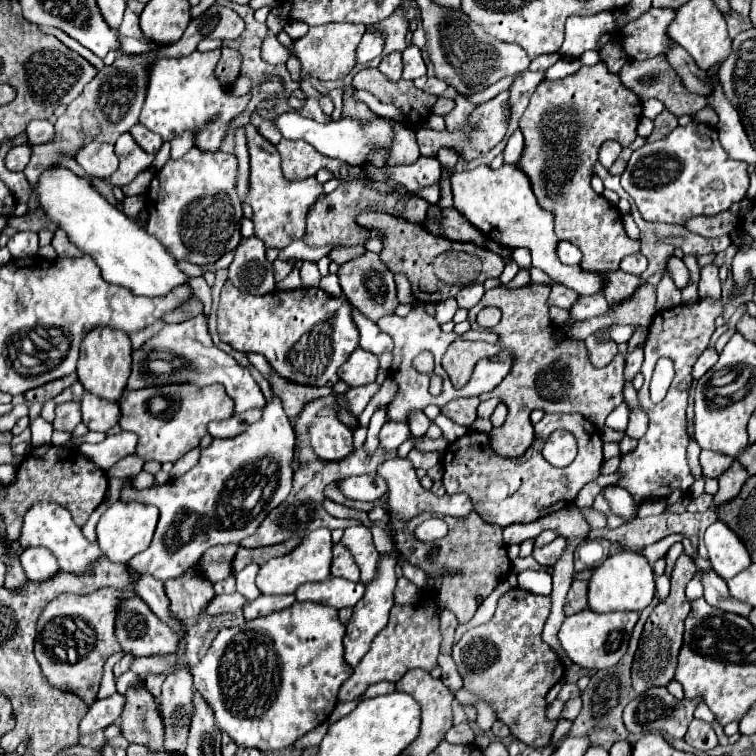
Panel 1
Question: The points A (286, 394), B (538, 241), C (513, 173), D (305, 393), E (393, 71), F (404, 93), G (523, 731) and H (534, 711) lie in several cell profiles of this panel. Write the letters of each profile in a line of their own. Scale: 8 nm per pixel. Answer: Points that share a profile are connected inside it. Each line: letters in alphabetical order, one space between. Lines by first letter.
A D
B C
E
F
G H

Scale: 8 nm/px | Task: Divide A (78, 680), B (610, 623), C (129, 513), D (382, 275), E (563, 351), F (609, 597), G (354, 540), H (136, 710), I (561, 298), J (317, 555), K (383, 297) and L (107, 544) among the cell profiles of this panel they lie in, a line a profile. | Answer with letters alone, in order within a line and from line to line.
A
B
C L
D K
E
F
G
H
I
J

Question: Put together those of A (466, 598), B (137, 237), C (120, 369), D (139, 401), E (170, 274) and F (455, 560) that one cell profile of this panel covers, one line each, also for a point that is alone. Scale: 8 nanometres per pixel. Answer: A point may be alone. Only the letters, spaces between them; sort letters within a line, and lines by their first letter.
A F
B E
C
D

